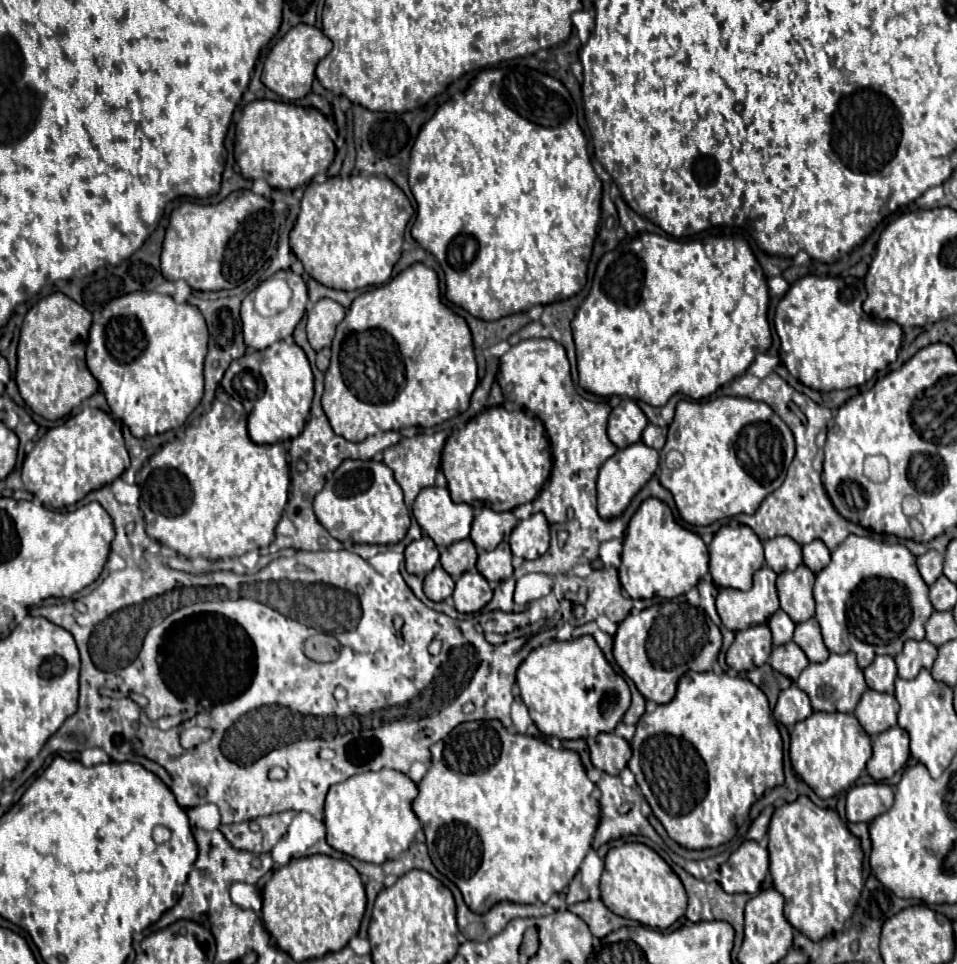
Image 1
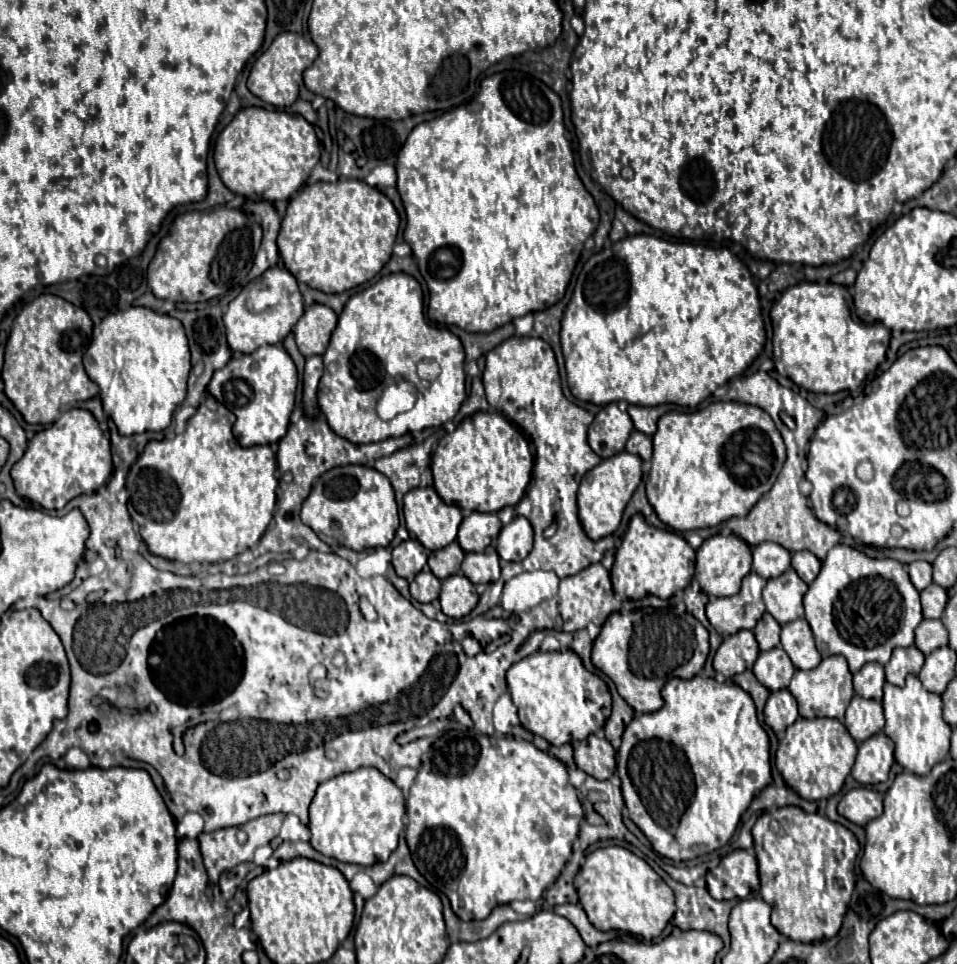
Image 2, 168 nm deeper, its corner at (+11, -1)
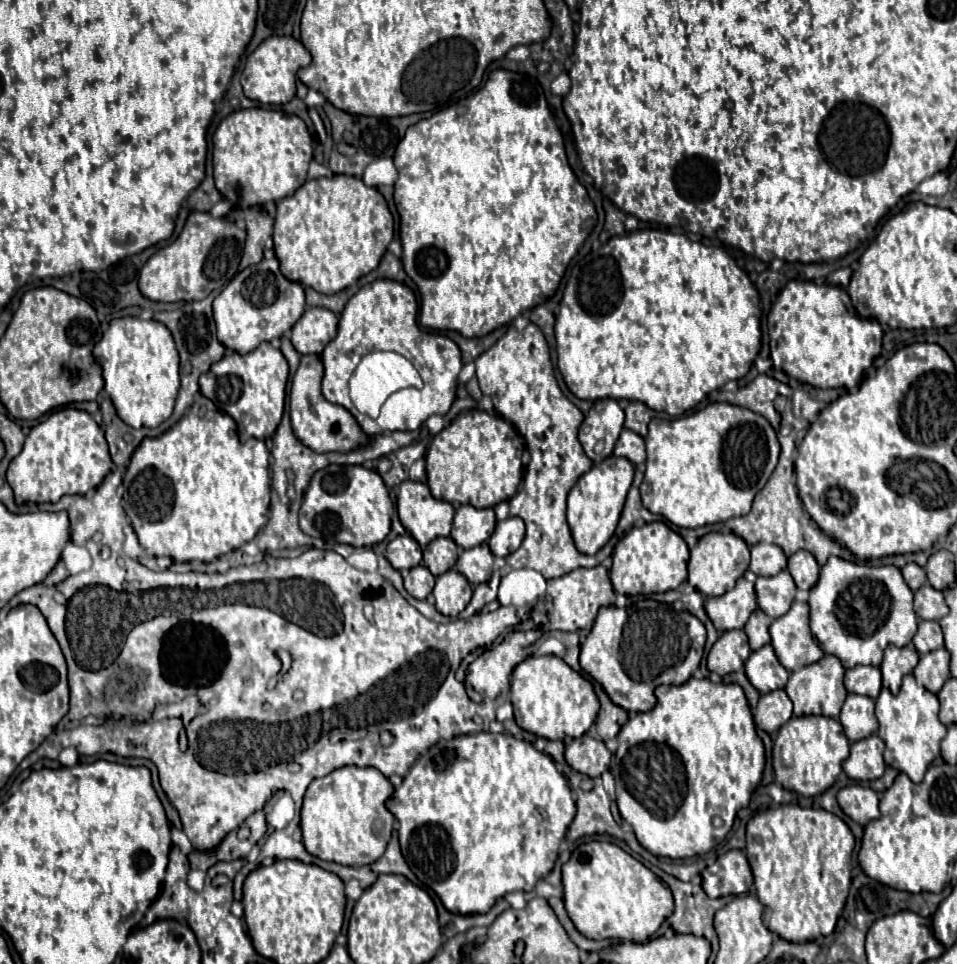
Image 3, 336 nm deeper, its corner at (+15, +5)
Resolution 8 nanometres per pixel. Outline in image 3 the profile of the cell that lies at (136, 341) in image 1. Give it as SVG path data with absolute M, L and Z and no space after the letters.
M113 320L93 356L103 368L105 390L125 424L155 428L171 416L179 392L179 354L167 326L157 320Z

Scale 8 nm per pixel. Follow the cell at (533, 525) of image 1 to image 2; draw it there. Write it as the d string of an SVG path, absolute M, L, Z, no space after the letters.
M515 516L511 524L501 528L497 552L507 562L521 562L533 548L533 526L525 516Z

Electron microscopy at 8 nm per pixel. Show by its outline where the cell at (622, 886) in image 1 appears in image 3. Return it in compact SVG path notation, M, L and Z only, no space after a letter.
M585 842L579 844L567 864L563 864L563 902L573 926L589 940L605 940L605 938L621 938L633 942L647 942L653 932L663 924L665 918L673 914L673 894L667 884L663 884L649 868L645 868L639 860L623 852L617 844L611 842Z

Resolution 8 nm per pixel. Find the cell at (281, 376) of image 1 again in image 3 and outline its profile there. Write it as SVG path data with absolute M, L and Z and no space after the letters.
M263 342L257 350L249 354L231 352L211 366L207 374L199 378L201 394L205 394L219 410L235 418L239 428L241 442L247 442L247 436L269 438L273 436L277 424L283 416L285 406L285 384L289 376L289 366L279 348Z

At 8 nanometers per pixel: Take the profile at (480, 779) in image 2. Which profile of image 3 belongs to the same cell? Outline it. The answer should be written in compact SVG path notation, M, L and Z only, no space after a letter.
M479 732L479 734L463 734L453 738L447 744L437 744L433 746L427 754L423 754L417 764L413 764L407 772L407 776L403 778L403 784L399 788L395 788L393 796L387 800L387 808L389 812L397 818L399 822L399 842L401 842L401 852L405 856L405 862L409 864L411 872L427 886L431 888L439 900L443 902L443 906L453 912L453 914L485 914L489 912L489 908L503 898L507 892L531 892L535 882L543 876L547 876L557 860L559 854L559 844L565 838L567 826L571 824L573 816L575 816L575 800L573 800L573 792L567 786L565 776L555 768L553 760L535 750L529 742L525 740L517 740L511 734L491 734L491 732Z

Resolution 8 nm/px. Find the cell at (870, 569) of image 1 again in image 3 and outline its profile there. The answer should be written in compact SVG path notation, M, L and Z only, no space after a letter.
M831 556L829 562L821 568L819 582L809 592L809 606L811 606L811 632L817 638L821 650L825 654L837 656L845 668L853 668L857 664L879 666L883 650L889 644L899 648L907 646L917 632L917 616L913 612L913 592L905 584L901 570L895 566L873 568Z

